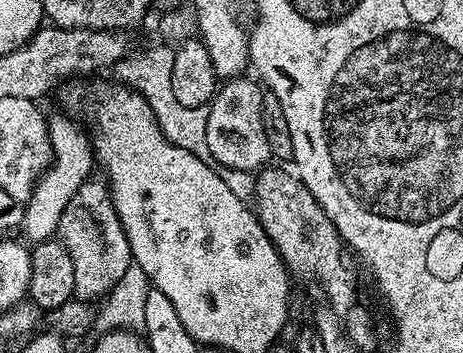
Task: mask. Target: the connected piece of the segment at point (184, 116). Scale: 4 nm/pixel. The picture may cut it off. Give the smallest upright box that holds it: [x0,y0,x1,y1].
[114,44,209,161]

